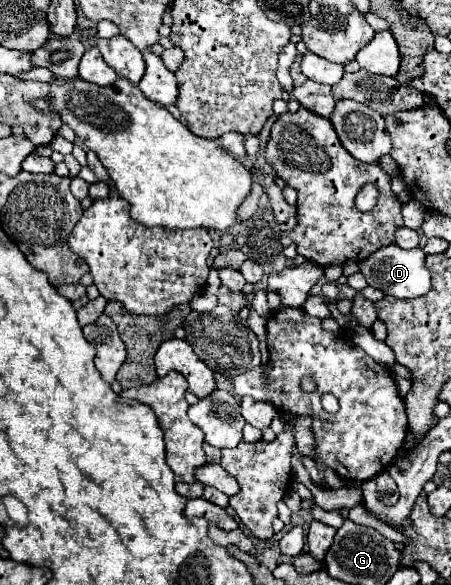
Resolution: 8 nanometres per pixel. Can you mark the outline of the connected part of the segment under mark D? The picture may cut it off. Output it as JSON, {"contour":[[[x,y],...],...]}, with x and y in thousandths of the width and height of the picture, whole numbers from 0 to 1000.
{"contour":[[[863,419],[827,432],[818,443],[796,450],[796,460],[805,474],[814,477],[814,487],[845,494],[854,504],[880,508],[880,511],[920,511],[942,504],[956,494],[956,470],[942,456],[942,432],[938,426],[889,426],[880,419]]]}

